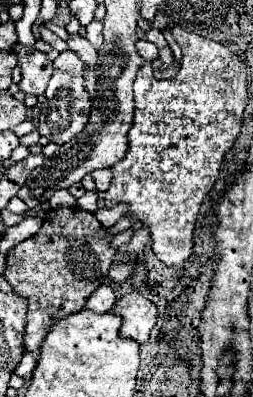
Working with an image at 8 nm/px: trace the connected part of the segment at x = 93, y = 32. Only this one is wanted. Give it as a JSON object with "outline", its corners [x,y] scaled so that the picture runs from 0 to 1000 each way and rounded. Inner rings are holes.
{"outline":[[[383,50],[383,55],[360,55],[352,65],[344,65],[344,76],[336,76],[344,86],[336,86],[336,96],[368,111],[368,121],[399,121],[407,116],[407,91],[399,91],[399,50]]]}

